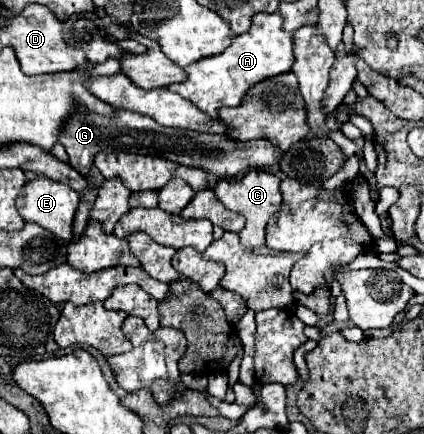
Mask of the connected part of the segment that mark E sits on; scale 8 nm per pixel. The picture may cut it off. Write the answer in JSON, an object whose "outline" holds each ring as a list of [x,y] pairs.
{"outline":[[[42,176],[28,180],[16,198],[16,208],[18,208],[18,214],[26,222],[40,224],[42,228],[46,228],[54,236],[62,238],[64,242],[72,240],[72,220],[74,220],[74,212],[78,208],[78,192],[70,190],[68,186],[58,184],[50,178],[42,178]]]}

